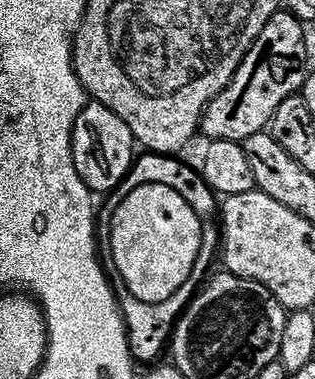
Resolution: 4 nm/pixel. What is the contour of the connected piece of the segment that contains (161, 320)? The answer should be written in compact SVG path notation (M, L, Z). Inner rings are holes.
M211 228L206 229L203 234L203 244L201 249L198 252L197 263L194 264L193 272L190 273L190 278L177 290L173 293L172 296L169 296L169 299L159 302L145 302L138 300L132 293L129 293L125 288L118 291L117 297L119 299L120 310L123 311L124 317L128 323L130 330L128 331L128 338L130 340L131 353L134 357L143 363L151 362L154 363L155 359L162 351L166 351L168 344L174 333L174 328L178 323L179 319L182 318L184 311L190 306L191 302L194 301L194 298L198 295L198 292L202 289L201 284L213 262L215 256L215 248L217 252L217 247L219 244L219 234L218 231L211 230Z

